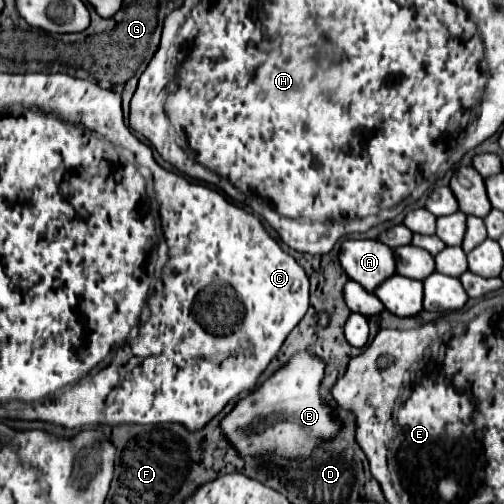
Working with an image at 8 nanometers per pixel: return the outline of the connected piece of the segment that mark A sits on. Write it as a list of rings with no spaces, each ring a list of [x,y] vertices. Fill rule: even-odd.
[[[345,240],[341,244],[339,260],[347,276],[359,282],[367,292],[395,274],[395,256],[379,240]]]

